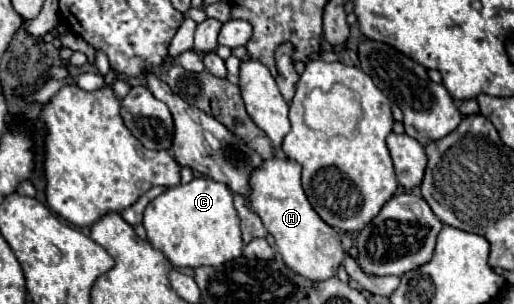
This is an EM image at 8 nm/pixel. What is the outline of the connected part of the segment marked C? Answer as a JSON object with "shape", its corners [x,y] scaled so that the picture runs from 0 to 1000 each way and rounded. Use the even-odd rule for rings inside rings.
{"shape":[[[377,582],[370,602],[342,609],[307,641],[280,694],[280,753],[292,806],[315,826],[342,878],[416,878],[463,852],[475,826],[451,628],[409,582]]]}

